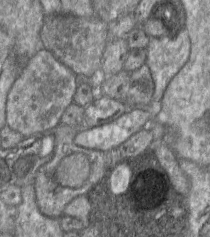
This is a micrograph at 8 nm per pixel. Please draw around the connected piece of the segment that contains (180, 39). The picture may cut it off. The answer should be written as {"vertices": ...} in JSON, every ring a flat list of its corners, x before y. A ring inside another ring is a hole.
{"vertices":[[178,28,170,35,151,37,146,51,145,65,150,69,154,82,151,104,156,104,161,102,169,82,189,60,189,34,185,28]]}

